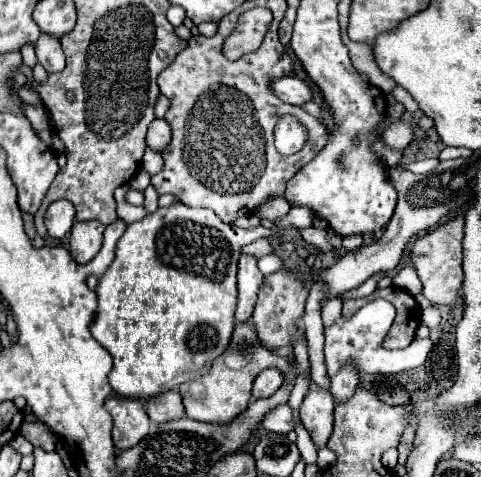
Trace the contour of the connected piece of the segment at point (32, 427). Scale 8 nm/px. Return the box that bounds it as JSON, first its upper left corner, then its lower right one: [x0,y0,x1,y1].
[18,422,56,452]

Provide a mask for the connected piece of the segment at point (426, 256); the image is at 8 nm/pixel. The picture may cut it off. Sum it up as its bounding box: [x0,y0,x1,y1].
[410,214,464,306]

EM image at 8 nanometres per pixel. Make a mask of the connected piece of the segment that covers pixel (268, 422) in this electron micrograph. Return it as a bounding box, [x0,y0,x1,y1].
[260,404,296,434]

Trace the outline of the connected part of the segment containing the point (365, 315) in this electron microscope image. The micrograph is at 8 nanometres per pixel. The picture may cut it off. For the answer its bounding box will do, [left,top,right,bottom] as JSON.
[324,300,428,376]

